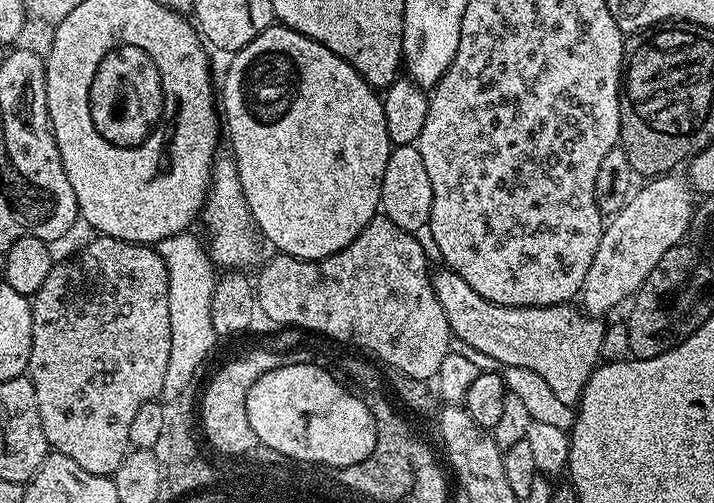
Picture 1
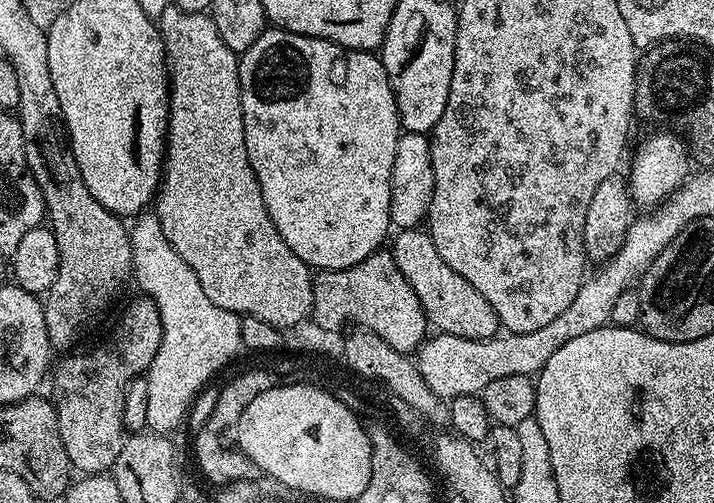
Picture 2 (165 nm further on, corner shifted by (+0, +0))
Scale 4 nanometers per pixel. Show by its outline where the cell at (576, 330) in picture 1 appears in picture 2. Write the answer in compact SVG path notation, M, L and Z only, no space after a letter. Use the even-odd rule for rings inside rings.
M406 228L397 231L395 236L390 244L394 262L398 262L398 270L402 270L414 294L418 294L424 316L437 333L467 340L488 340L497 335L498 321L490 302L486 302L486 298L482 298L482 294L478 294L478 290L474 290L458 270L450 270L450 266L442 262L442 254L438 254L427 230Z

